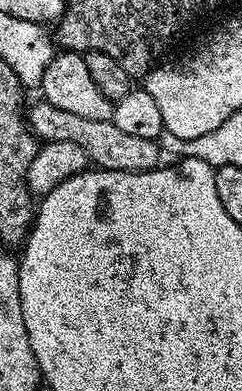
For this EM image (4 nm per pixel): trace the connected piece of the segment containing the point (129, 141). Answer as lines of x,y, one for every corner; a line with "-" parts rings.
37,100
32,110
27,110
26,125
41,142
69,141
84,149
89,162
101,169
114,171
130,171
131,173
145,173
157,168
161,164
159,144
150,139
137,139
135,135
126,135
126,131
118,131
118,127
111,121
91,121
82,119
78,115
70,115
48,101

